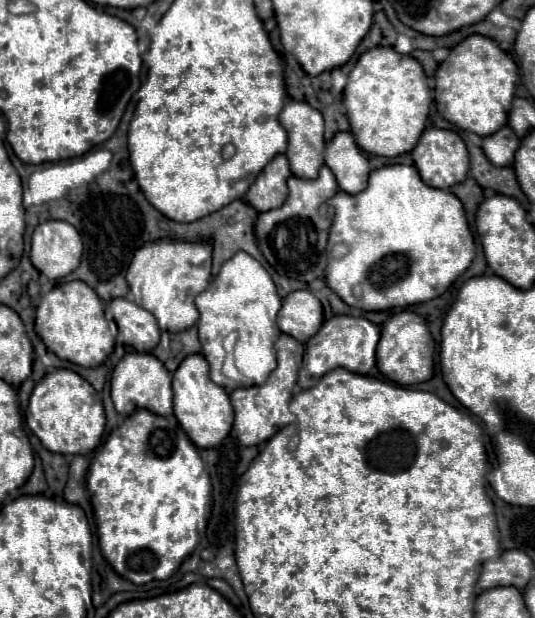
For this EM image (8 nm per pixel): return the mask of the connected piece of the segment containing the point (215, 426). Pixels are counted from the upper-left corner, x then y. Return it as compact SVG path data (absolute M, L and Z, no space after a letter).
M189 355L173 373L173 407L179 425L187 431L189 439L201 447L211 449L217 447L231 431L233 425L233 407L229 395L223 387L215 385L209 377L209 367L203 355Z

